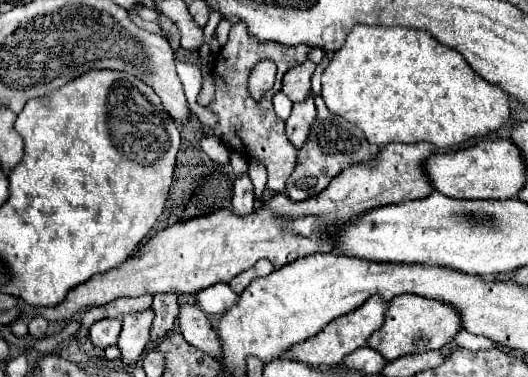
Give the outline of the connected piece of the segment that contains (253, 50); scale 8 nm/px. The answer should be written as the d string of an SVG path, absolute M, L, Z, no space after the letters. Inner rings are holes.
M236 21L236 23L232 23L228 43L220 49L220 53L216 57L216 67L212 71L212 77L214 77L214 83L216 83L216 99L208 107L220 117L220 121L218 121L216 127L204 127L202 125L202 131L216 135L230 149L234 149L234 151L238 151L246 157L252 155L260 163L264 163L266 169L268 169L266 189L270 189L274 193L282 193L286 189L286 181L288 181L290 173L296 167L296 149L286 139L284 121L272 109L272 97L278 91L281 91L284 73L288 69L304 63L308 59L310 49L312 47L308 47L308 45L286 47L286 45L280 45L280 43L274 43L274 41L258 41L248 33L244 21ZM222 57L224 57L224 67L222 67ZM264 59L274 61L276 67L278 67L278 73L276 73L274 87L264 93L260 103L256 103L252 99L252 95L248 93L248 77L250 77L252 67L258 61L264 61Z

